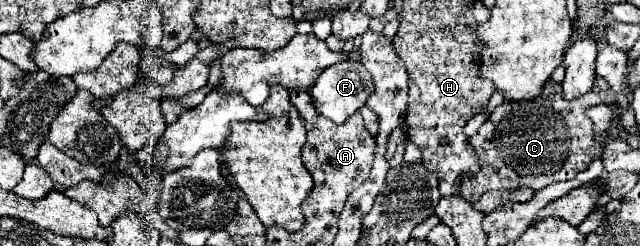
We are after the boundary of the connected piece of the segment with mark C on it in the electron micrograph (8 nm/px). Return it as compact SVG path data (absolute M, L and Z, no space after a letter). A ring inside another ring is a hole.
M549 79L543 93L533 103L527 99L495 107L479 131L469 137L469 143L481 157L481 171L475 177L465 177L461 195L475 203L487 191L507 191L519 187L539 191L551 183L573 179L579 171L587 169L593 157L603 153L603 145L597 141L599 135L593 133L593 121L585 115L585 111L597 103L601 103L601 97L595 91L569 101L563 97L561 83ZM545 91L551 93L545 95Z

